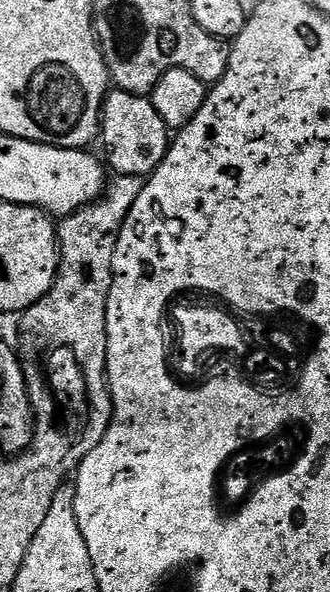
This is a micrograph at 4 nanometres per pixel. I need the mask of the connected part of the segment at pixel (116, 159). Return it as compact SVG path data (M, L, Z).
M110 91L106 94L106 104L102 107L100 141L106 144L105 160L110 160L109 168L124 177L149 178L164 159L172 140L171 130L166 128L164 119L156 111L150 97L137 97L131 93Z

